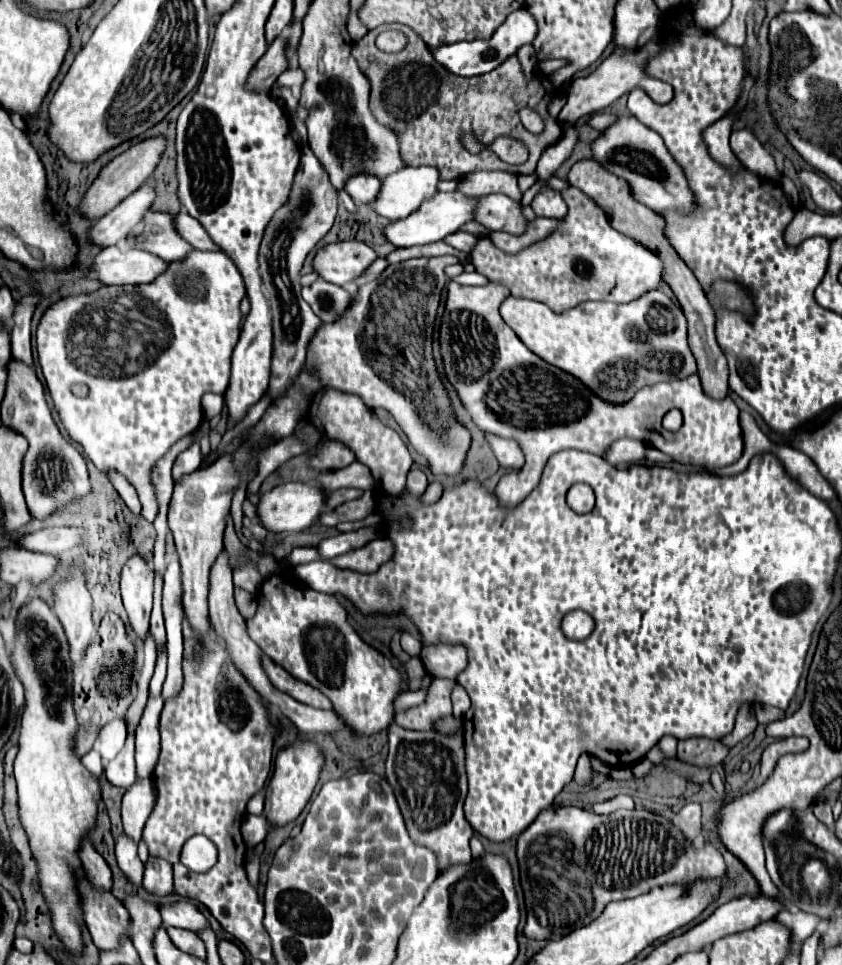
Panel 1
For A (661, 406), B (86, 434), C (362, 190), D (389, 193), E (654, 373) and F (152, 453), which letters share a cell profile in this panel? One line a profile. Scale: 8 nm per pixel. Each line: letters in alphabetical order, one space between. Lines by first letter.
A
B F
C
D
E

